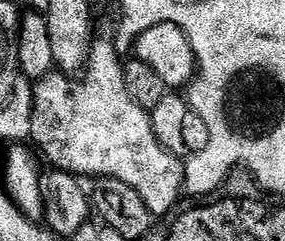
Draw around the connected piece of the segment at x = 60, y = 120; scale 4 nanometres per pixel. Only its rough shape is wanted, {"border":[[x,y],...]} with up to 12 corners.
{"border":[[97,39],[82,78],[32,90],[32,135],[53,169],[134,186],[177,207],[185,161],[126,94]]}

